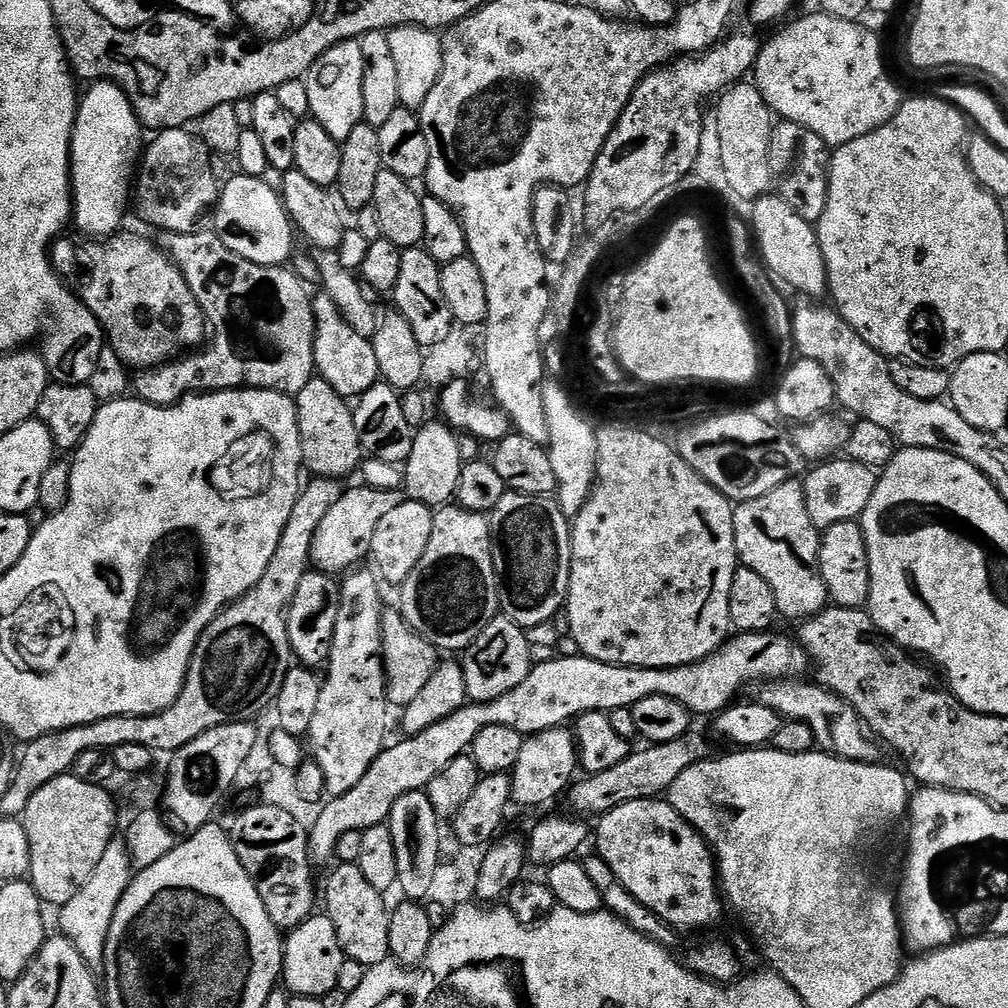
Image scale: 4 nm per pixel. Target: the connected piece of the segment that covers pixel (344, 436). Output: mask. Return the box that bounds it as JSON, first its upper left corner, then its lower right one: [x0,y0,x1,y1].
[296,378,362,478]

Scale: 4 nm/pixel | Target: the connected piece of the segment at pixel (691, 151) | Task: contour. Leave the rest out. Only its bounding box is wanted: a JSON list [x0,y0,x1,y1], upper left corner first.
[582,32,762,225]

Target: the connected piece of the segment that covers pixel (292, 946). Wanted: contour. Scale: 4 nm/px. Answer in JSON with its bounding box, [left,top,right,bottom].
[282,914,346,997]

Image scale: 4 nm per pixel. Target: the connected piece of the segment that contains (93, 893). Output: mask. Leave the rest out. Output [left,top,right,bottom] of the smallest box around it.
[59,838,134,966]

